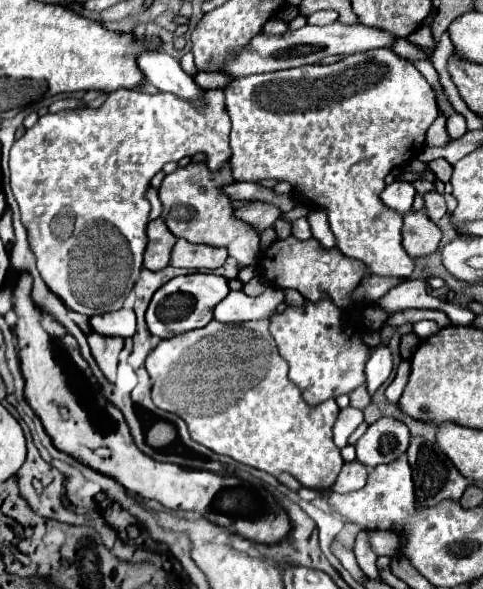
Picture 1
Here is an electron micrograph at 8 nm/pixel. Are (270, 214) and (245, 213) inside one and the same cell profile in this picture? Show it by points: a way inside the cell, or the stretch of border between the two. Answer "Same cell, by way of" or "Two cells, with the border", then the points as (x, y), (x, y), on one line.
Same cell, by way of (267, 217)

